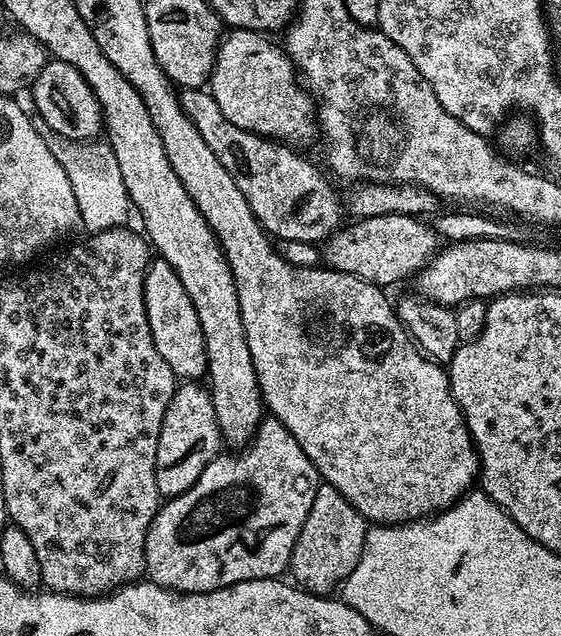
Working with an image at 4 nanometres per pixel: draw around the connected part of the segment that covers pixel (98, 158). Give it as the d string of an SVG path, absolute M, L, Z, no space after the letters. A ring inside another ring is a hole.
M50 130L44 133L44 137L47 150L55 154L55 162L63 166L67 182L71 182L71 190L75 190L75 202L79 202L81 228L86 233L92 234L128 225L131 205L127 186L123 186L123 174L119 170L119 162L115 162L115 154L108 142L99 144L100 142L68 140Z

